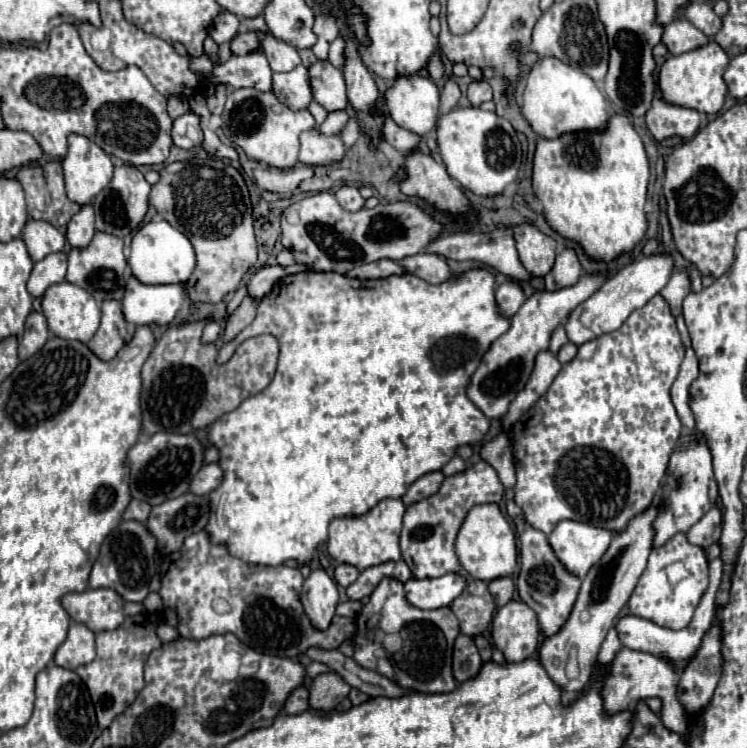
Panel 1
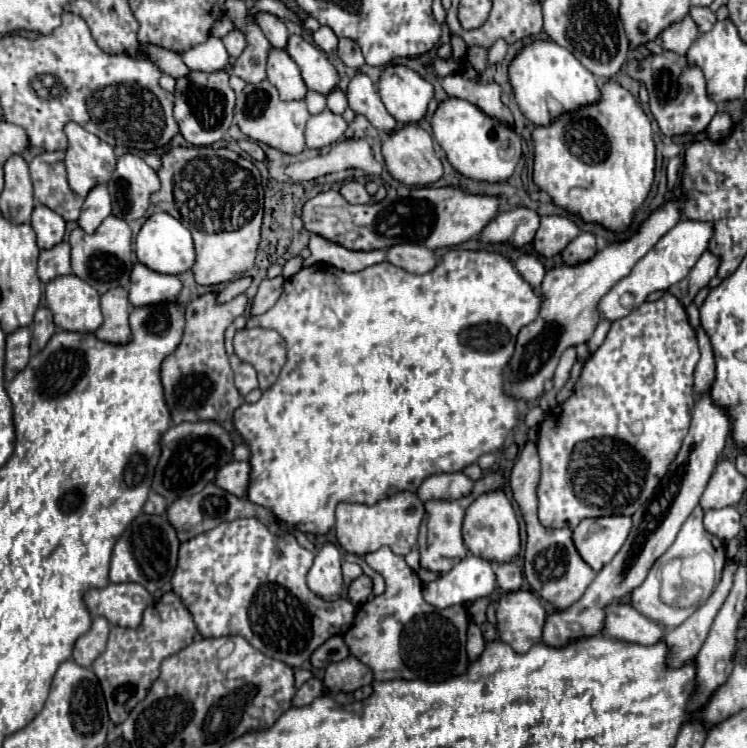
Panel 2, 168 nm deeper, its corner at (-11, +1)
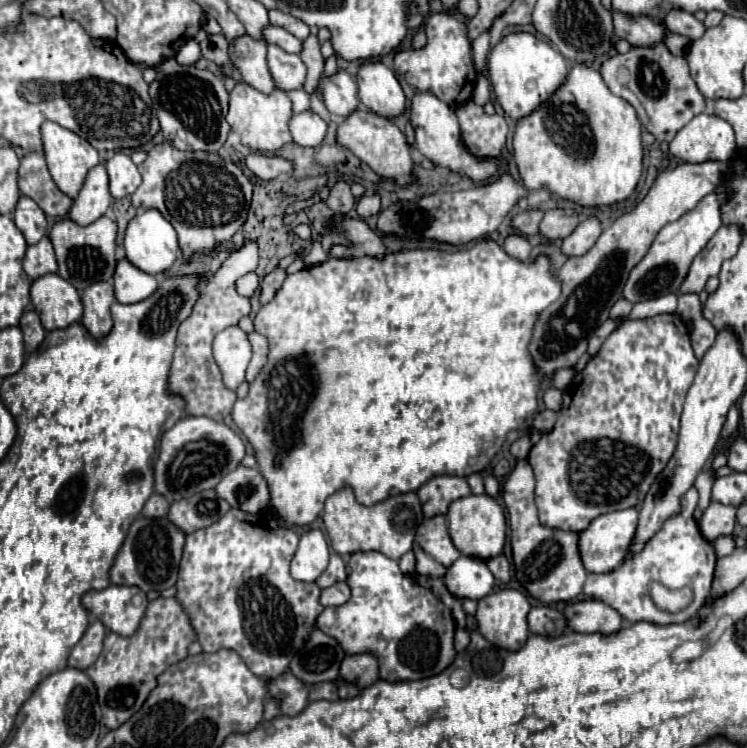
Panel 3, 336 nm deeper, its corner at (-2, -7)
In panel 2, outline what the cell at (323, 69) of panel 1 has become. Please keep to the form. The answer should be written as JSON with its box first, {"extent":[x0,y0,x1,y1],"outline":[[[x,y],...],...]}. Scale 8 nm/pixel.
{"extent":[285,34,339,94],"outline":[[[291,34],[285,52],[299,64],[303,82],[309,90],[329,94],[335,86],[339,86],[337,72],[331,66],[327,54],[319,50],[315,44],[307,42],[303,36]]]}

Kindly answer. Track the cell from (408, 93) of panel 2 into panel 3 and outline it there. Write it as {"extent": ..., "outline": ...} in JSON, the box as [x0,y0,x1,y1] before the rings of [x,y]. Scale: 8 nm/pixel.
{"extent":[356,62,406,118],"outline":[[[364,62],[356,80],[360,102],[374,114],[396,118],[406,110],[406,96],[400,82],[382,62]]]}

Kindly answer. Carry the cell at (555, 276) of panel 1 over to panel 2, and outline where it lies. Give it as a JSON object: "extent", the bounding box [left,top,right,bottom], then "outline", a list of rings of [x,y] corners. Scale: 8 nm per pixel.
{"extent":[561,232,597,264],"outline":[[[581,232],[577,238],[573,238],[565,250],[561,252],[565,264],[577,264],[583,260],[589,260],[597,252],[595,248],[595,234],[591,232]]]}

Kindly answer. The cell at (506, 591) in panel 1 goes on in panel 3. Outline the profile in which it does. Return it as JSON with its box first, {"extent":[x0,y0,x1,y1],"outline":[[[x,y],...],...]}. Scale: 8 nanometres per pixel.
{"extent":[488,554,510,584],"outline":[[[500,554],[496,558],[490,558],[488,560],[488,568],[490,568],[490,572],[494,574],[496,580],[500,580],[504,584],[510,580],[510,564],[508,564],[508,560],[506,560],[504,554]]]}

